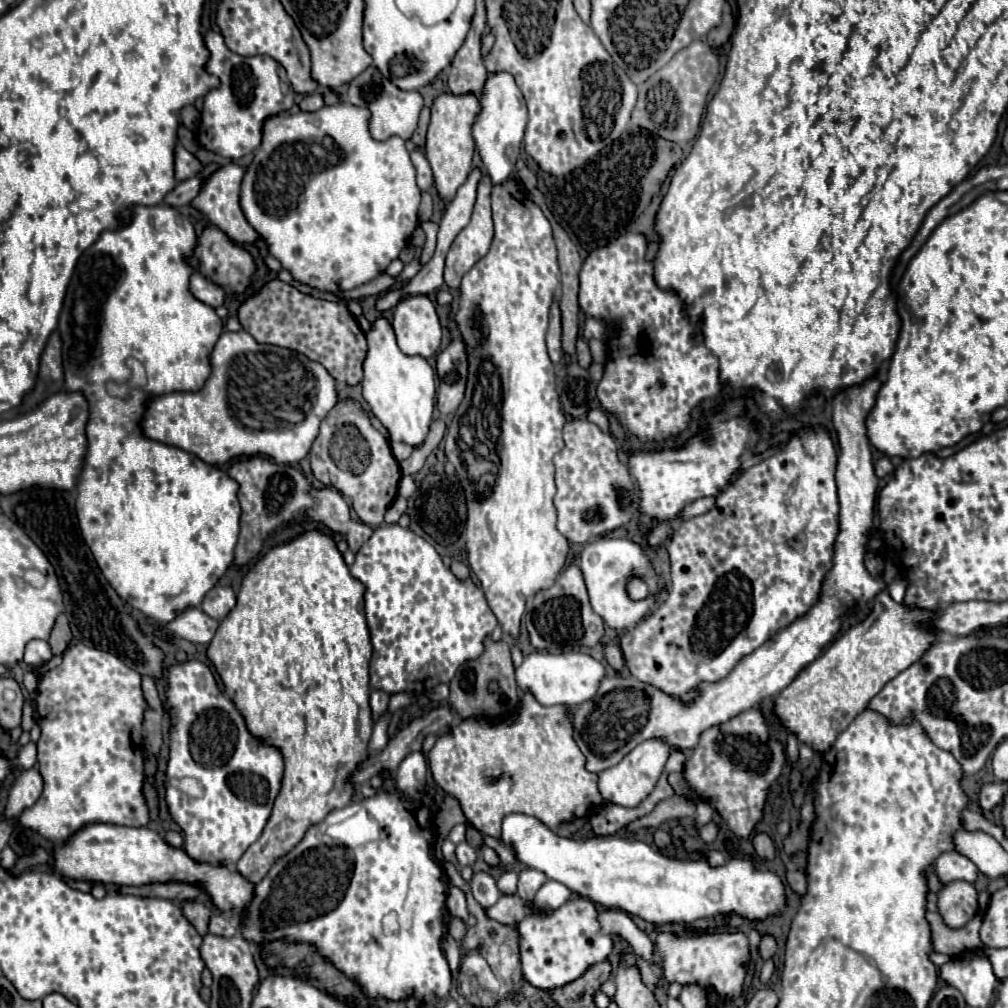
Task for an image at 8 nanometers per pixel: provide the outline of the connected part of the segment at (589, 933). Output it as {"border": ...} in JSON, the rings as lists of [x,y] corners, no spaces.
{"border":[[[572,897],[554,915],[534,913],[520,925],[520,953],[522,973],[528,983],[540,989],[562,987],[578,979],[590,965],[604,961],[612,951],[612,937],[600,935],[598,911],[586,897]]]}

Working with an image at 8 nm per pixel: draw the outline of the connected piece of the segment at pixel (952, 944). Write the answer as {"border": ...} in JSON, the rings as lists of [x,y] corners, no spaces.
{"border":[[[926,909],[926,921],[930,925],[932,931],[932,949],[936,953],[944,953],[944,955],[958,955],[966,949],[980,949],[982,941],[978,937],[978,929],[982,925],[982,917],[976,915],[970,925],[966,925],[966,929],[946,929],[946,925],[942,925],[942,919],[938,917],[936,911],[928,911]]]}

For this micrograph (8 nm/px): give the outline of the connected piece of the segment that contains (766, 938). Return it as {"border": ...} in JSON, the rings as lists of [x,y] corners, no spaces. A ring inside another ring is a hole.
{"border":[[[762,935],[762,941],[760,941],[760,957],[766,961],[774,955],[776,951],[776,939],[772,935]]]}

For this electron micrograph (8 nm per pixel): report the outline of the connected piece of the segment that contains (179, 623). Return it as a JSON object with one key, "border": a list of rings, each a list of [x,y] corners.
{"border":[[[186,607],[184,611],[176,613],[176,617],[166,625],[174,635],[192,641],[192,643],[208,643],[216,629],[218,621],[202,613],[200,607]]]}

